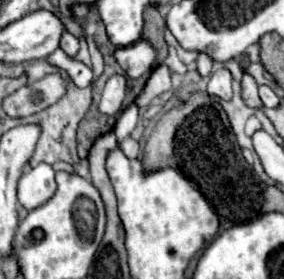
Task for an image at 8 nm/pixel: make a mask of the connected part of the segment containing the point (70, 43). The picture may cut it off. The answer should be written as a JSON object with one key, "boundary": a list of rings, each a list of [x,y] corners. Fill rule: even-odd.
{"boundary":[[[64,28],[64,34],[62,34],[62,42],[60,42],[60,48],[68,54],[68,56],[76,56],[78,54],[78,38],[74,34],[70,34],[66,28]]]}

